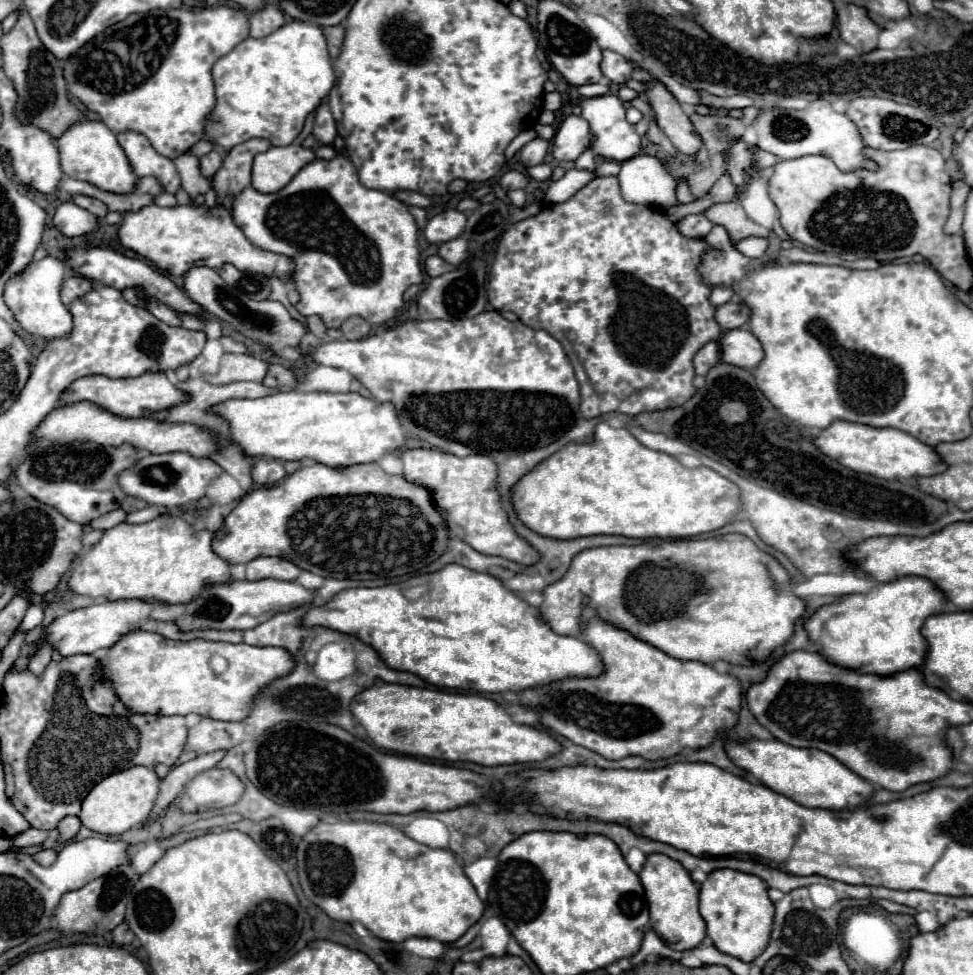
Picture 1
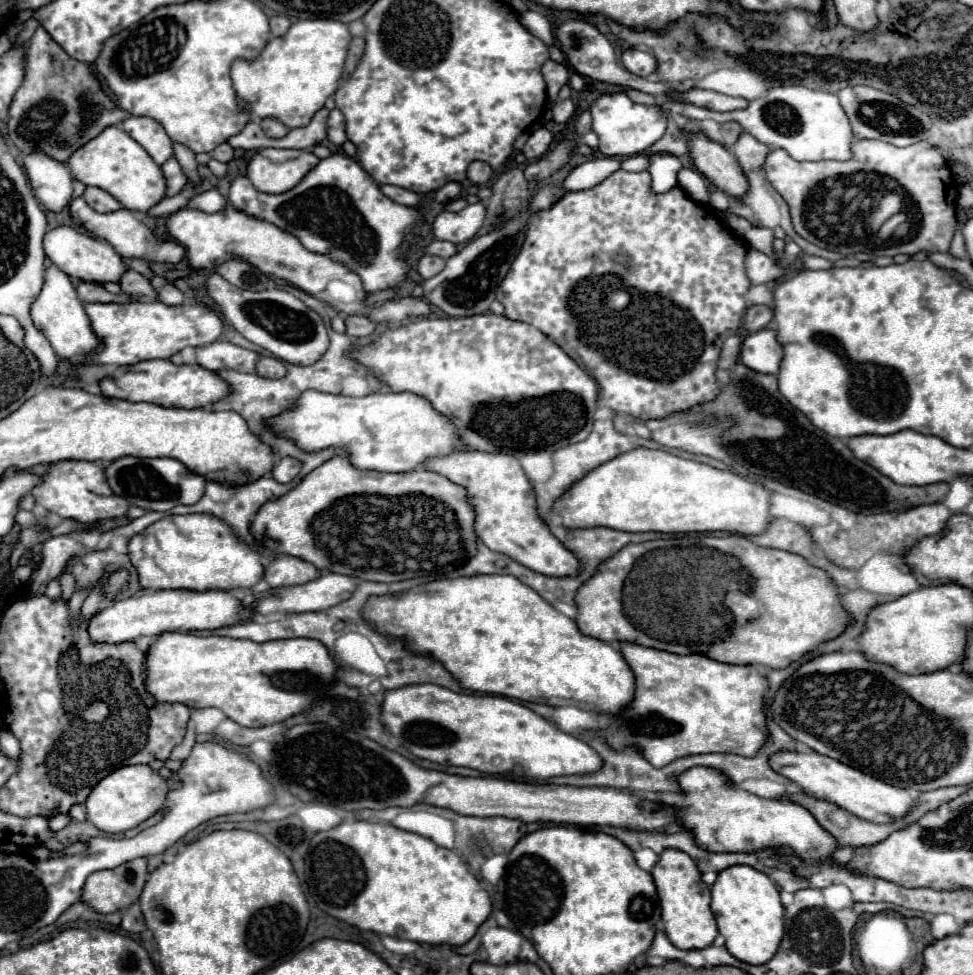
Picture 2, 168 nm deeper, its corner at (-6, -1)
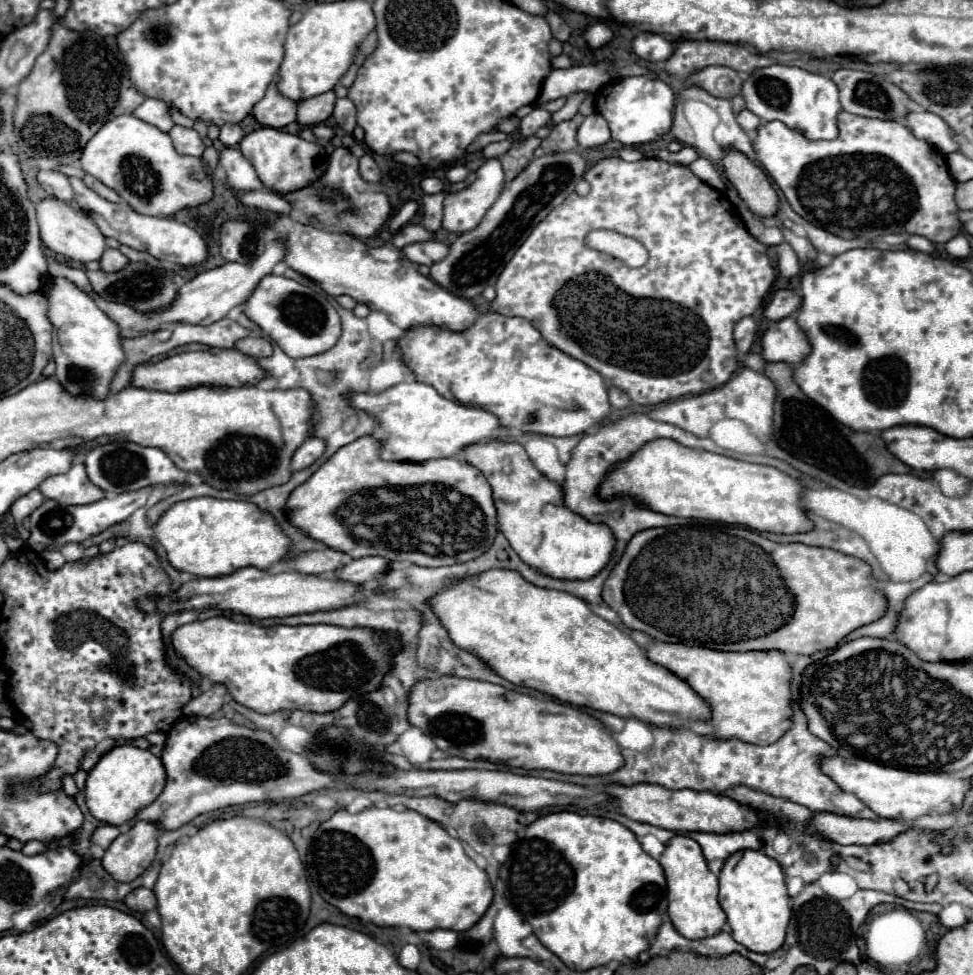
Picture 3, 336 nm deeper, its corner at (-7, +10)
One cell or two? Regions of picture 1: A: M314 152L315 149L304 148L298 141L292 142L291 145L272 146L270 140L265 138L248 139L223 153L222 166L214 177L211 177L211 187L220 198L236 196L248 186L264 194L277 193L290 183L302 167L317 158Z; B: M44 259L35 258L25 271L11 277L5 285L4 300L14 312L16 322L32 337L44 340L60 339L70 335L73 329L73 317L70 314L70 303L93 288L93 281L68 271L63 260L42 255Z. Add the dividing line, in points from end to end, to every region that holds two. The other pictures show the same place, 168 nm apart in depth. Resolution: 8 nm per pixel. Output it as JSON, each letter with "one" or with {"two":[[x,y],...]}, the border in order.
{"A":{"two":[[273,146],[259,152],[253,158],[250,173],[251,185]]},"B":{"two":[[68,272],[61,284],[60,290],[60,298],[68,306]]}}

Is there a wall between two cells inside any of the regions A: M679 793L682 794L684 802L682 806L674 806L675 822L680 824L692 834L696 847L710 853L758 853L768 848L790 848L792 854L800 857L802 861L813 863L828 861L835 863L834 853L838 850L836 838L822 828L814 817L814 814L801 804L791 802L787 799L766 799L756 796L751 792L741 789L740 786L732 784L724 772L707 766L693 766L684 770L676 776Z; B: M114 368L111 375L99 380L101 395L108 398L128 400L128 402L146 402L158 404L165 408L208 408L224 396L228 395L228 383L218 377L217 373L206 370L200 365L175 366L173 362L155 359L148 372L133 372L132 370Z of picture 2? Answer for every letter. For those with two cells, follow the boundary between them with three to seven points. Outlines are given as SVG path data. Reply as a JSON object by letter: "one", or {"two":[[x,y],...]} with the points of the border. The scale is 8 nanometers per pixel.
{"A":"one","B":"one"}

